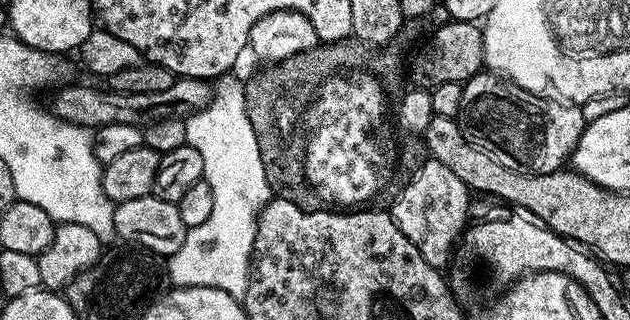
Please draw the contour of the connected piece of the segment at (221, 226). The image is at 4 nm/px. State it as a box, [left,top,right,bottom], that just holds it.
[167,72,271,300]

